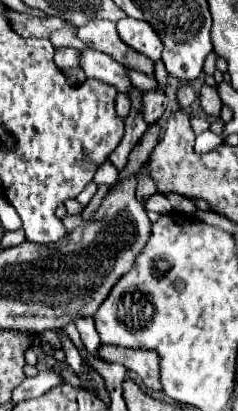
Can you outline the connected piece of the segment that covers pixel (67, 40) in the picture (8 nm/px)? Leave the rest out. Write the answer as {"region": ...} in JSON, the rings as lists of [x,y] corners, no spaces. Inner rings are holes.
{"region":[[[65,20],[65,26],[61,30],[51,32],[49,40],[51,40],[51,44],[55,48],[77,48],[77,50],[83,50],[85,48],[85,44],[75,34],[73,22],[69,22],[69,20]]]}

